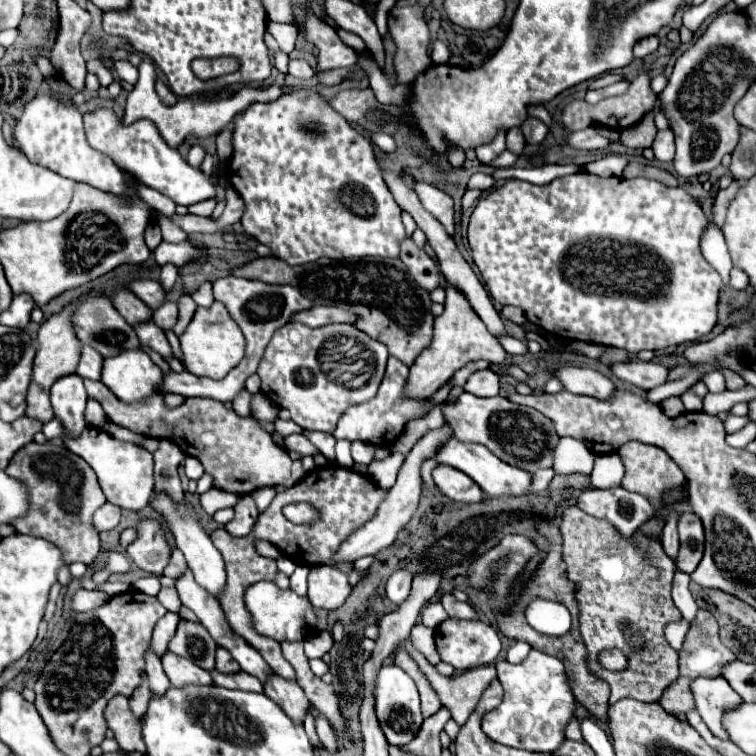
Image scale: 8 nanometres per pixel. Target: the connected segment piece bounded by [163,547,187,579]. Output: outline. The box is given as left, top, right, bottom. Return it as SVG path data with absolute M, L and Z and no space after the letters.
M173 547L173 551L171 551L171 561L169 561L169 565L165 567L163 575L167 575L167 577L173 577L173 579L179 579L179 577L181 577L185 571L187 571L185 557L181 555L181 551L179 551L177 547Z

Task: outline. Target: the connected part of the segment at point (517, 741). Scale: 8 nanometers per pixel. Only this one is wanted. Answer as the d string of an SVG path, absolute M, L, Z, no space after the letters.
M531 649L523 663L513 665L501 659L495 663L495 667L505 695L501 705L483 717L483 731L493 741L517 749L555 751L561 747L565 741L567 723L575 717L575 695L569 687L561 661Z

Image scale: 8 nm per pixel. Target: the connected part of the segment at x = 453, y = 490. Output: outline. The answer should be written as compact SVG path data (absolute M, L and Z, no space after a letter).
M437 465L437 469L433 471L433 479L437 487L453 501L461 501L461 503L485 501L485 495L477 491L477 483L473 483L471 479L465 479L465 475L461 475L461 471L453 471L453 467Z

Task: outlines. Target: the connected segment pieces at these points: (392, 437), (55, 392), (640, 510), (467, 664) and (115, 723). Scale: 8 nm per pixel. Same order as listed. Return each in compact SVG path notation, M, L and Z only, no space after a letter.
M389 357L387 371L385 371L385 377L381 381L377 395L367 403L349 407L349 411L345 411L343 417L339 419L333 437L335 439L349 439L349 441L361 439L361 441L367 441L375 447L391 447L397 441L397 437L403 433L403 429L409 421L423 417L423 407L427 403L425 399L415 399L405 393L407 377L409 377L409 367L395 357Z
M63 375L57 379L51 387L51 405L55 411L55 417L63 423L67 435L79 435L87 423L83 419L87 393L83 387L83 379L73 375Z
M623 487L583 491L577 505L593 517L607 519L627 539L653 515L653 507L643 495L625 491Z
M445 619L441 627L435 629L437 637L437 651L441 655L441 661L453 665L455 669L475 669L481 665L491 665L497 661L497 655L501 651L501 641L497 635L497 629L483 621L461 621L461 619Z
M115 695L107 703L105 721L107 727L115 733L115 739L121 745L121 749L125 749L127 753L135 749L145 753L145 743L141 741L141 719L135 719L131 715L125 695Z

